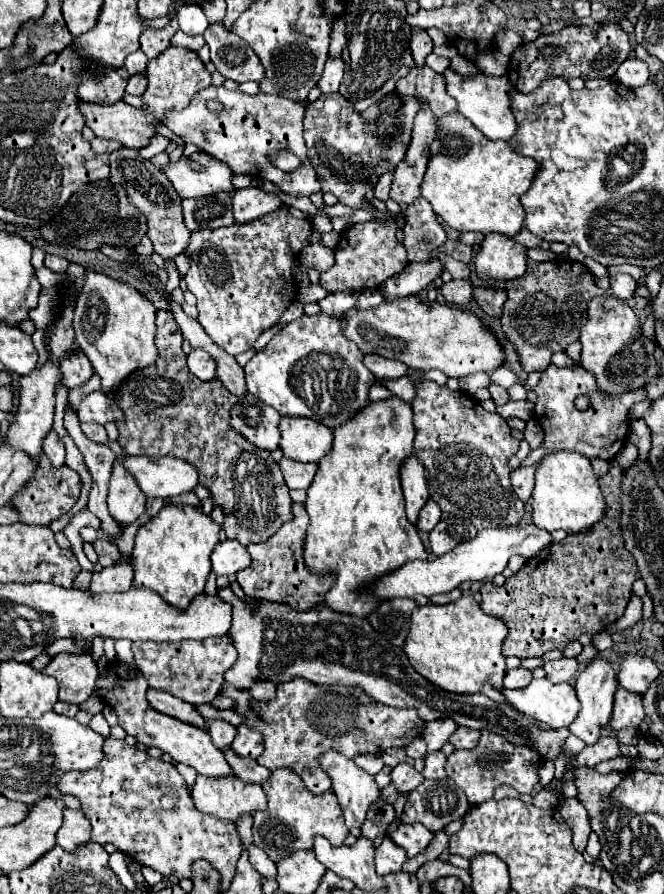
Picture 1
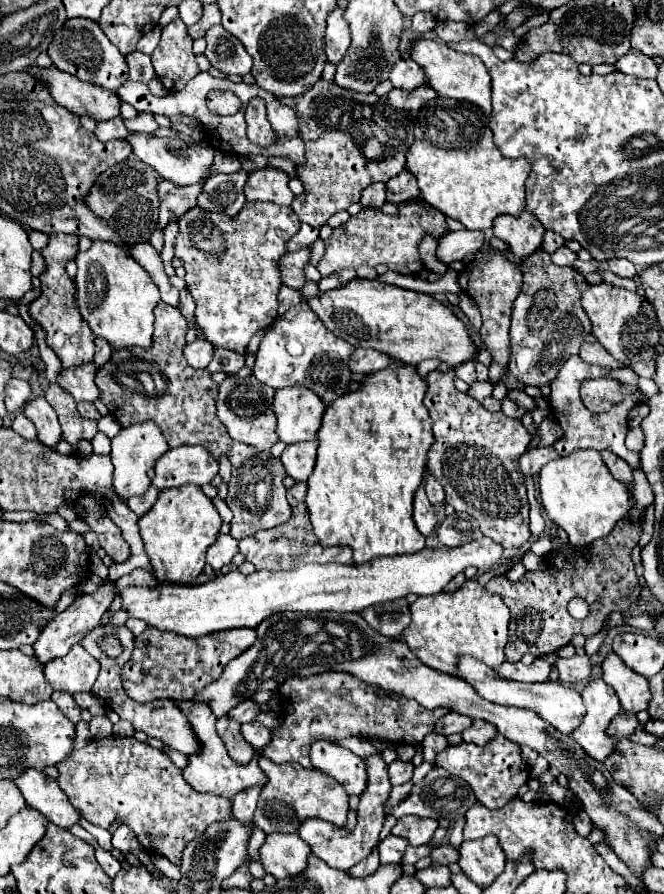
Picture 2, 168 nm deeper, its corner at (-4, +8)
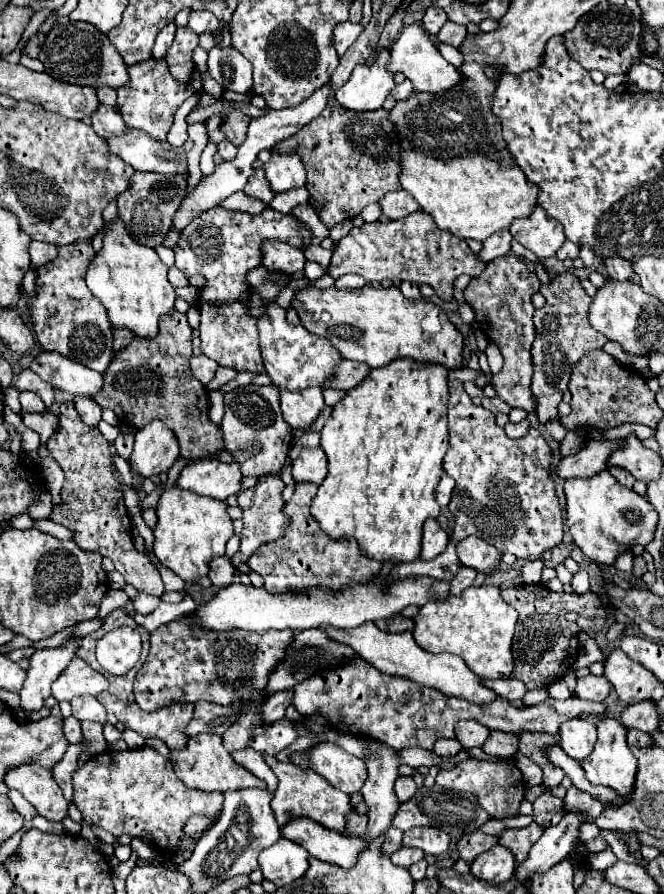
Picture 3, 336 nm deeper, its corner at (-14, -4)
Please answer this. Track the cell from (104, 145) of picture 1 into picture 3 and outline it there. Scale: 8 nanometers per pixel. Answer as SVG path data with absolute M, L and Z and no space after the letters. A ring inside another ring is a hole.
M98 106L98 110L90 118L94 132L102 138L110 138L110 134L120 134L128 128L126 124L122 124L122 116L112 106Z

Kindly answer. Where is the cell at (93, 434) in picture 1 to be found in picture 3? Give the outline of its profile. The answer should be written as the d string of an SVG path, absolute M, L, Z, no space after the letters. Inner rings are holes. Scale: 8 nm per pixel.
M74 396L74 406L76 406L76 412L80 414L80 418L90 424L90 426L96 426L100 422L100 406L92 400L92 398L84 398L84 396Z

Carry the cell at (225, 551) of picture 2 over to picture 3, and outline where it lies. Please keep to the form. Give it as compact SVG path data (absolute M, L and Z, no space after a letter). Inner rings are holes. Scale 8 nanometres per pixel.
M226 556L212 558L208 578L210 578L210 582L212 582L214 588L230 586L234 582L234 568L230 566L230 558L226 558Z

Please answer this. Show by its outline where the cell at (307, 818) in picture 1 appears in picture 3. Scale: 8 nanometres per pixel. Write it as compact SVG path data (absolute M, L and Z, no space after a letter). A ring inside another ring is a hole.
M264 754L268 766L272 768L272 772L278 776L278 788L272 800L272 810L276 814L276 820L280 826L284 826L286 822L290 822L292 818L312 818L314 822L342 832L344 824L346 824L346 814L352 810L352 802L348 794L342 794L340 790L334 790L334 786L330 786L330 782L326 782L322 776L314 774L310 768L302 768L296 766L292 762L280 762L270 754Z

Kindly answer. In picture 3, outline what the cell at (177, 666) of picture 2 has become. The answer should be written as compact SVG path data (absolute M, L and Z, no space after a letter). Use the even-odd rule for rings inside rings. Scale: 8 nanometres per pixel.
M194 614L182 616L178 620L172 620L170 624L160 626L152 632L150 638L150 652L144 662L144 666L138 670L134 680L134 698L138 706L146 712L160 710L160 706L168 706L170 702L198 702L208 700L216 702L220 706L232 706L234 702L240 702L240 712L236 722L222 734L224 748L228 752L242 750L248 746L248 740L252 738L252 732L256 728L254 710L264 704L266 696L258 696L258 692L264 692L268 686L268 676L276 670L276 666L286 656L286 648L294 640L294 630L268 630L268 632L248 632L248 630L206 630L200 626L200 622L194 618Z

